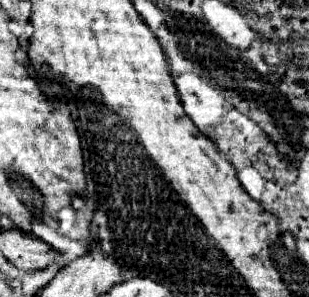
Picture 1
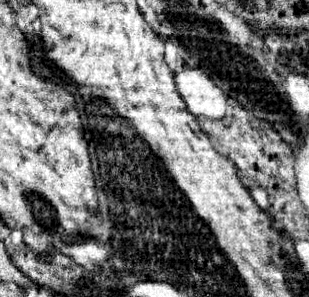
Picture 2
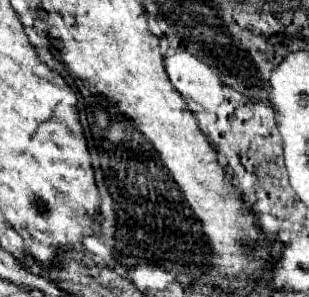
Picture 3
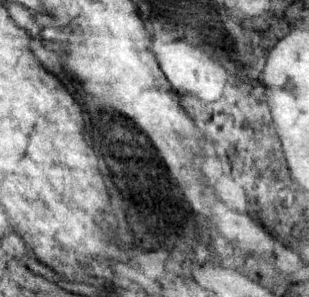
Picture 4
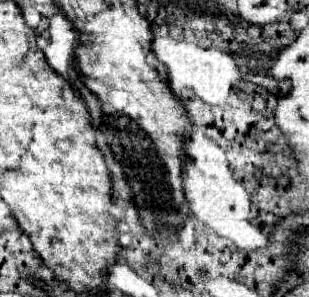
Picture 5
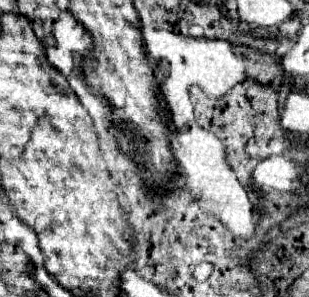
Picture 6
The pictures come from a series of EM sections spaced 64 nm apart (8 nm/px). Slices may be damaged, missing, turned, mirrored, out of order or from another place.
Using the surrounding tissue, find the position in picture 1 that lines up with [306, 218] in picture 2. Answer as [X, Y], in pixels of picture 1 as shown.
[300, 212]

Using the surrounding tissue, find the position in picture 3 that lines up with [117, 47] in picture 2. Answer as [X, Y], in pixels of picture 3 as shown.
[112, 40]

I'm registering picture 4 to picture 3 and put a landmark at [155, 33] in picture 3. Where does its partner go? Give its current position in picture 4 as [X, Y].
[149, 31]

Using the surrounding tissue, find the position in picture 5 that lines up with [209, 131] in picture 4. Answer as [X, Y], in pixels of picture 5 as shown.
[211, 135]

